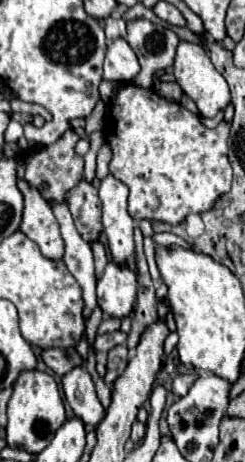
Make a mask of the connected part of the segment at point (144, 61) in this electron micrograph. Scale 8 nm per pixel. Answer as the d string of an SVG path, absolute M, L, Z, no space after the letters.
M135 18L127 22L127 42L141 64L141 72L133 82L151 88L153 74L173 64L179 36L171 28L157 26L145 18Z

